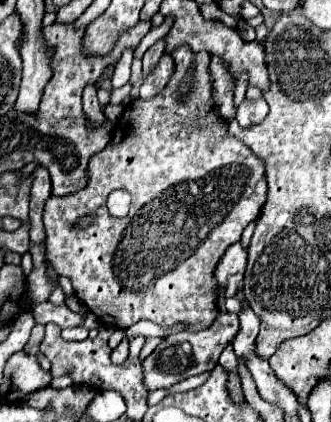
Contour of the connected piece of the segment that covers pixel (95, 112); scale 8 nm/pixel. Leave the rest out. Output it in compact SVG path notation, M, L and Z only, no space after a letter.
M87 84L83 90L83 112L89 118L91 124L101 124L105 122L105 114L101 112L101 106L97 102L97 88L95 84Z

